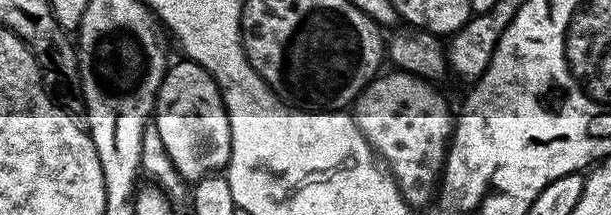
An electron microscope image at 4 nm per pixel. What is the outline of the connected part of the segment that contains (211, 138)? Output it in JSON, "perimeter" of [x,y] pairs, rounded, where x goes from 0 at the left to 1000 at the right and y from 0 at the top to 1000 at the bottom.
{"perimeter":[[[295,279],[290,307],[273,312],[268,386],[255,433],[252,595],[296,833],[309,828],[308,847],[319,856],[372,777],[380,721],[380,637],[367,442],[345,344],[321,288]]]}

